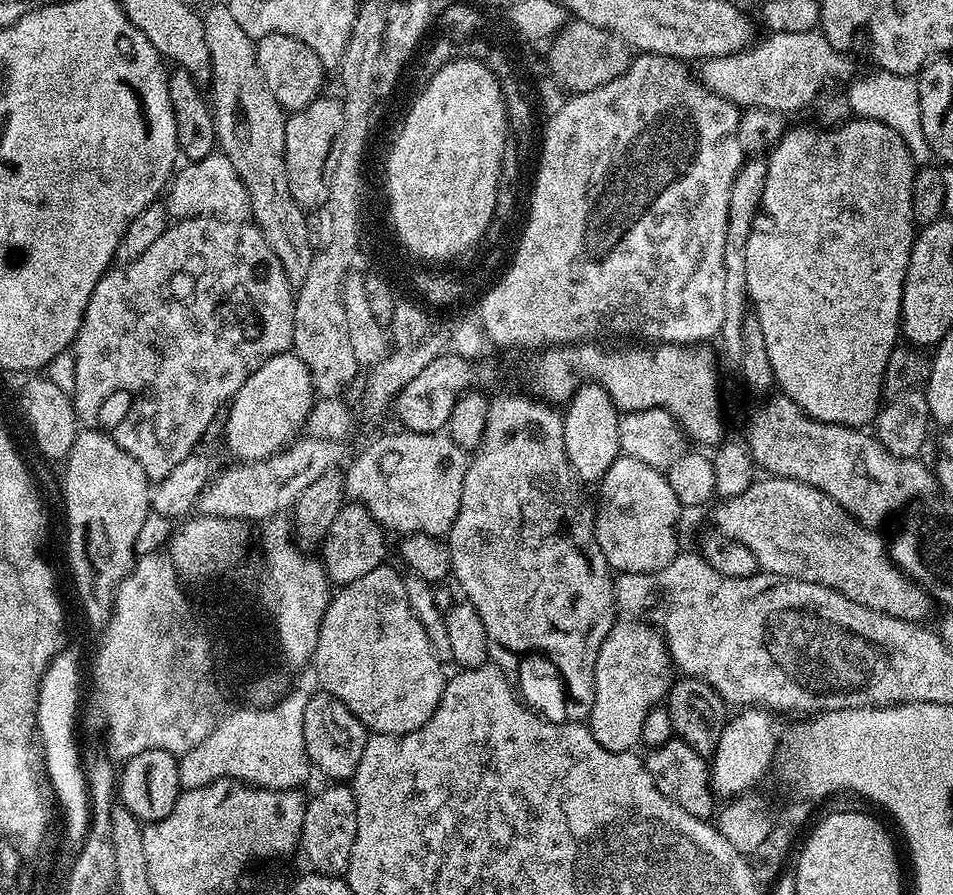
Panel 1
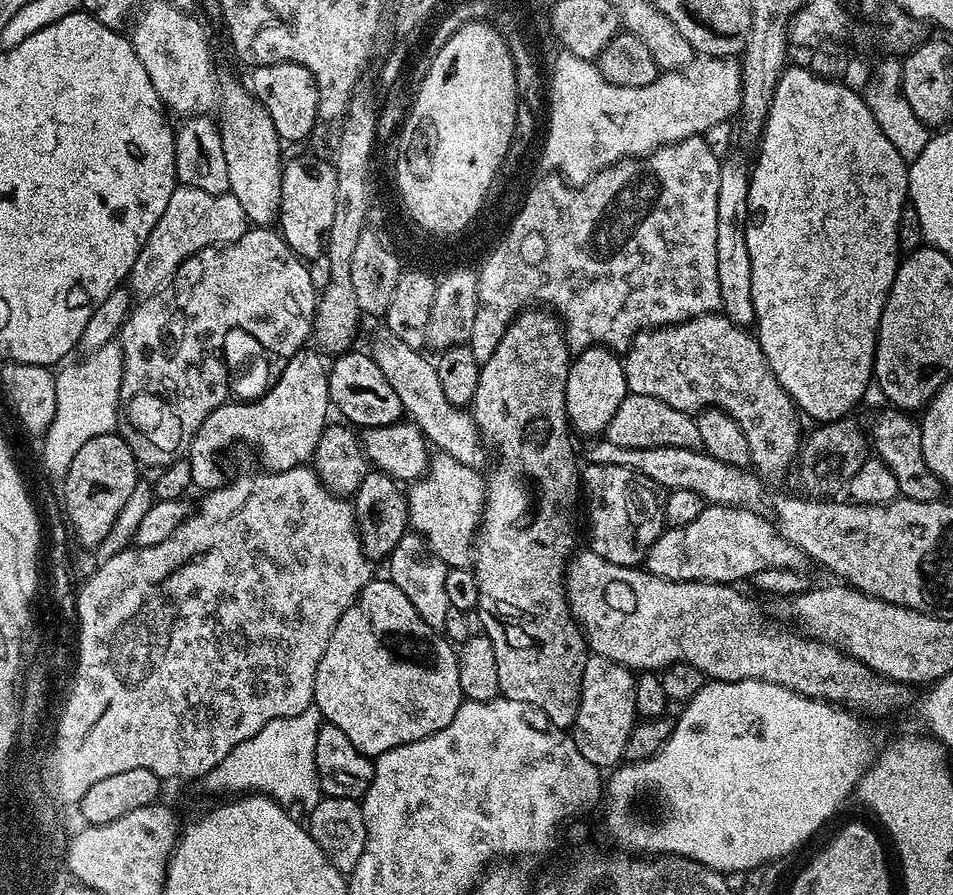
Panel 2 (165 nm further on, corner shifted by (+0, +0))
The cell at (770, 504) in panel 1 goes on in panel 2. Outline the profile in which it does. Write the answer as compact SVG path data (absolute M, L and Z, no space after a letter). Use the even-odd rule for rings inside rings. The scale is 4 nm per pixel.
M709 503L702 510L702 514L684 528L668 528L650 546L646 557L647 571L658 578L667 580L681 580L682 582L706 582L707 584L735 585L736 580L747 581L758 570L771 568L799 568L806 564L806 554L780 533L771 519L768 520L759 511L745 507L732 507Z

